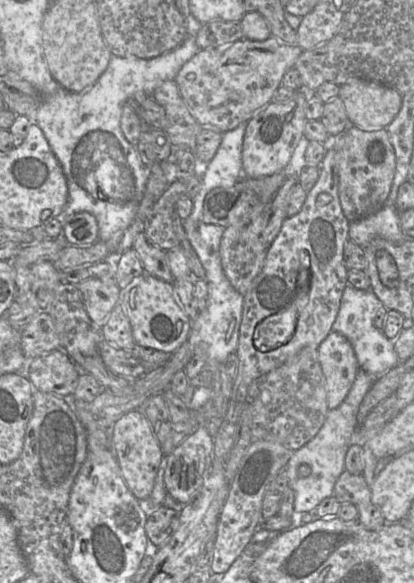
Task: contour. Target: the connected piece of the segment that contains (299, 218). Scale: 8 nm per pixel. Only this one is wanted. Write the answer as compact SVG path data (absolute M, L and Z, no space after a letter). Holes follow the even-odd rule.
M341 134L331 136L326 153L319 166L319 177L306 195L301 210L287 217L276 238L266 251L261 272L243 295L242 318L239 328L236 355L238 365L233 379L231 396L221 425L213 436L213 461L211 469L223 469L234 440L234 431L243 405L247 400L247 388L258 377L281 366L305 347L318 349L320 343L332 331L339 311L343 291L348 284L344 265L344 244L349 239L350 222L345 218L338 196L338 170L340 153L344 144ZM302 268L309 270L310 279L305 287L297 286L297 276ZM282 310L296 311L297 326L291 339L276 349L262 352L253 344L256 325L268 316Z

